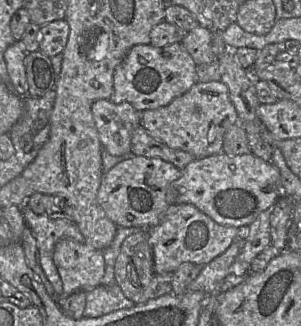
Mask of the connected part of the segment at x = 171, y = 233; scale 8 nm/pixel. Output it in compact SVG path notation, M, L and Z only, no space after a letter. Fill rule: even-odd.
M171 204L161 222L147 230L158 274L174 273L184 263L203 267L223 254L238 234L237 227L218 224L192 204Z

